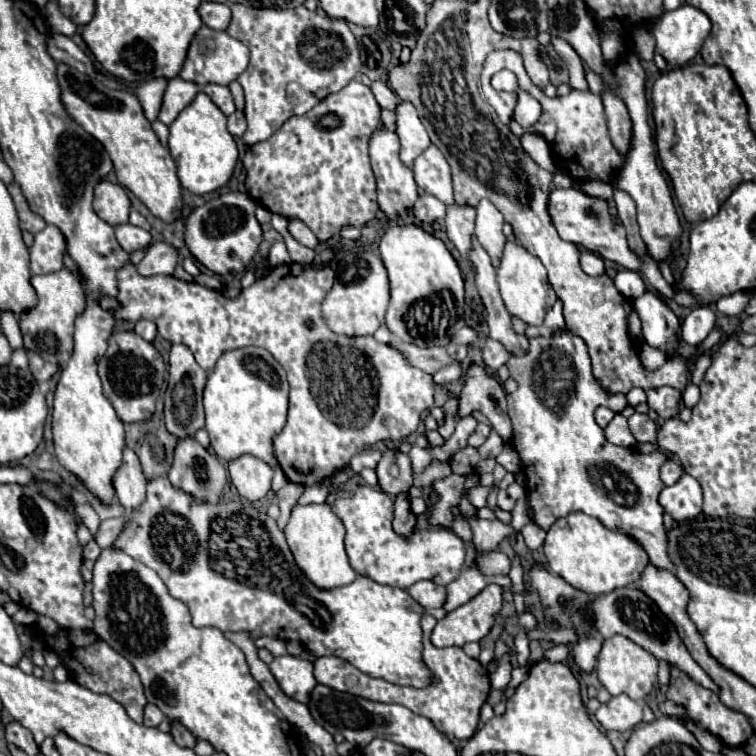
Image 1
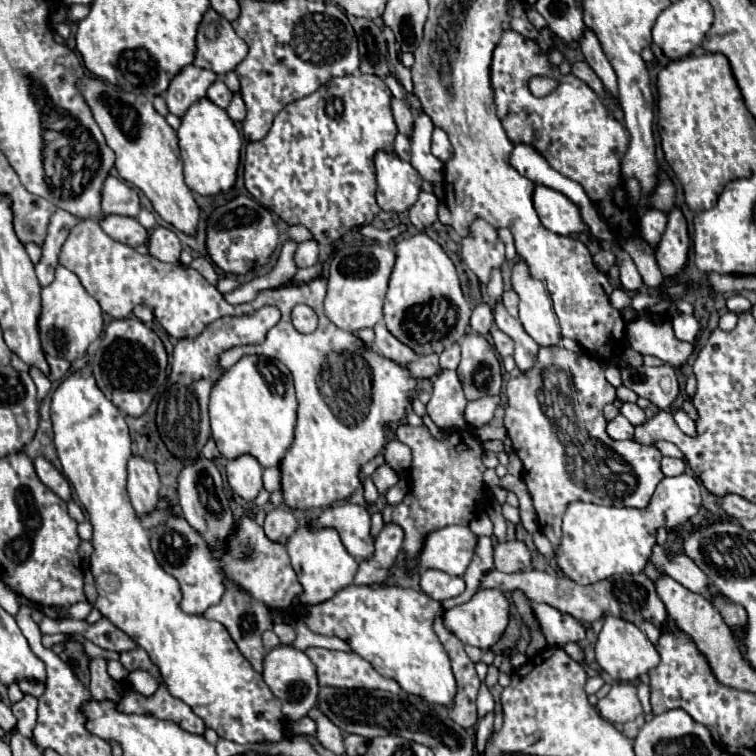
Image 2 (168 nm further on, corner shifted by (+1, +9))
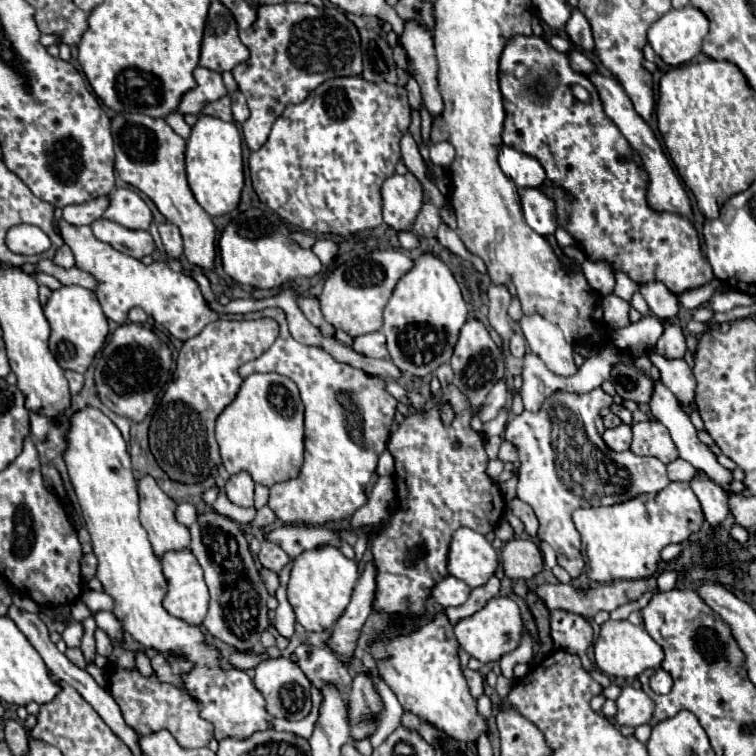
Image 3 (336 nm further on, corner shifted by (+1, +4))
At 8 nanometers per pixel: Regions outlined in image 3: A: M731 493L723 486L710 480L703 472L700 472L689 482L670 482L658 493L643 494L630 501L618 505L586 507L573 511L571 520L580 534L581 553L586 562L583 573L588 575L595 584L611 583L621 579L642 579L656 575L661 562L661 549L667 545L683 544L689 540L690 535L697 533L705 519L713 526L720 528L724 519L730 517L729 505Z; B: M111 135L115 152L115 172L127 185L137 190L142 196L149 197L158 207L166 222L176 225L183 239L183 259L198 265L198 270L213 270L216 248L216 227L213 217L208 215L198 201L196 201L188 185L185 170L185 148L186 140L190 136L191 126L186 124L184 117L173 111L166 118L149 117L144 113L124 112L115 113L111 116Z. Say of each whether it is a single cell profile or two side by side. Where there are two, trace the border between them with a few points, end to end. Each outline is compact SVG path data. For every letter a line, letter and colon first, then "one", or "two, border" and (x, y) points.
A: two, border (689, 482), (690, 488), (697, 498), (705, 518)
B: two, border (165, 118), (165, 122), (185, 140)

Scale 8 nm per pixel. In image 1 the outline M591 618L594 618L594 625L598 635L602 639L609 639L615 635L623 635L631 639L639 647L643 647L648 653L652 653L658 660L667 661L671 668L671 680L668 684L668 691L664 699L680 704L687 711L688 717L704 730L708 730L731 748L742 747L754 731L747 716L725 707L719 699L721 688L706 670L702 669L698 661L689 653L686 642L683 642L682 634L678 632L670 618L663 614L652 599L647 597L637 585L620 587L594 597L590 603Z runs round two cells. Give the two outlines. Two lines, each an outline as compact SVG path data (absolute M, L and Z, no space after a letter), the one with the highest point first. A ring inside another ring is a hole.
M637 585L620 587L620 589L610 591L605 595L598 595L594 597L589 608L598 635L602 639L623 635L639 647L643 647L648 653L652 653L658 660L667 661L670 668L680 669L680 672L686 673L694 683L701 685L704 689L709 689L712 693L717 694L721 691L719 685L689 653L686 642L683 642L682 634L678 632L670 618L666 617L666 614L663 614L653 600L637 588Z
M671 668L671 680L668 684L668 691L664 699L673 701L675 704L680 704L687 711L688 717L698 724L704 730L708 730L731 748L742 747L752 735L754 731L749 723L747 716L743 713L735 712L728 707L725 707L719 699L717 693L712 693L709 689L704 689L701 685L694 683L686 673L680 672L680 669Z

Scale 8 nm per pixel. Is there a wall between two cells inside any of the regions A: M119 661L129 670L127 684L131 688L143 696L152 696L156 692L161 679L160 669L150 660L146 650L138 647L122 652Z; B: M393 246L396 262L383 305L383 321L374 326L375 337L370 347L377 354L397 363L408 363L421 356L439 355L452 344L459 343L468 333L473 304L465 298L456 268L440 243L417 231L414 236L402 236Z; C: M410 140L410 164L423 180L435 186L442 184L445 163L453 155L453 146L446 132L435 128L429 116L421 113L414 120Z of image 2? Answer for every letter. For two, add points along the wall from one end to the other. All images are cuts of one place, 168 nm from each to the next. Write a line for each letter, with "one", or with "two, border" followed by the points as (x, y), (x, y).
A: two, border (129, 671), (131, 669), (145, 669), (158, 680)
B: two, border (383, 321), (385, 327), (395, 337), (419, 356)
C: two, border (435, 128), (430, 136), (430, 150), (444, 163)

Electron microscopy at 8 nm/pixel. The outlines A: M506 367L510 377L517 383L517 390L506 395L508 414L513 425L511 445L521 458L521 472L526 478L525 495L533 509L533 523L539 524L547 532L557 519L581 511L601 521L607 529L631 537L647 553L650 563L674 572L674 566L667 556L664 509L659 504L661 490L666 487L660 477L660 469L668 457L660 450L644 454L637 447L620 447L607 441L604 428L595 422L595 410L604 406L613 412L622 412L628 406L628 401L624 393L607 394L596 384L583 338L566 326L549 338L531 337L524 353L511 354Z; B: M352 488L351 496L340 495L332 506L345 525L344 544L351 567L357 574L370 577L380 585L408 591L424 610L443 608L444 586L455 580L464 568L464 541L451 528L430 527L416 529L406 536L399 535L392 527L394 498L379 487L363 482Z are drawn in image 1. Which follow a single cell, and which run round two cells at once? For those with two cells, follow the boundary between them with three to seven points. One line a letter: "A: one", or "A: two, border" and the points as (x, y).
A: one
B: two, border (443, 586), (432, 580), (421, 579), (413, 582), (405, 589)

